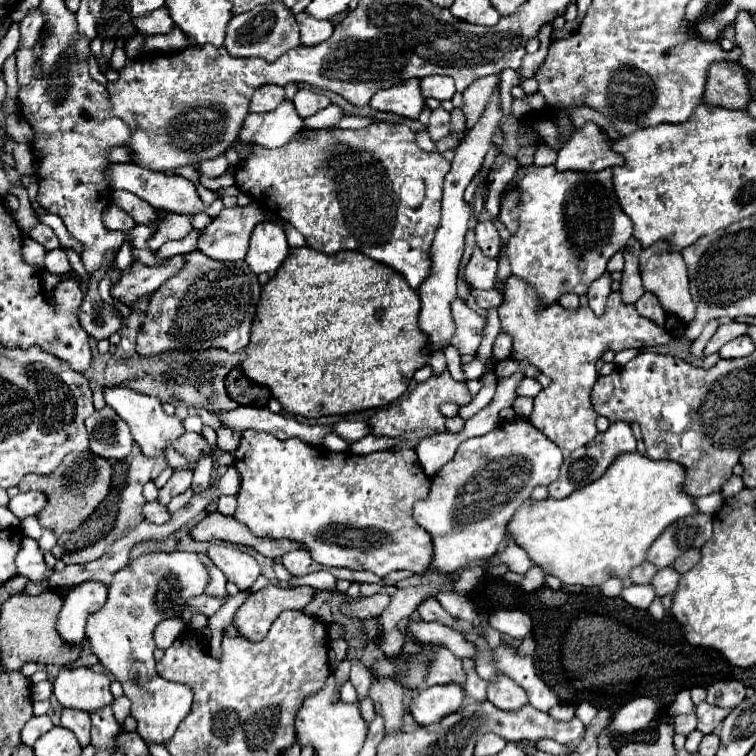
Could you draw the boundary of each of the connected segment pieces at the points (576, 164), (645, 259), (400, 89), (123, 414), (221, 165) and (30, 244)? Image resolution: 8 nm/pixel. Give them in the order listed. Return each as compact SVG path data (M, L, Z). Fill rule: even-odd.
M588 122L580 130L574 132L572 140L566 142L556 158L556 170L566 172L600 172L604 168L622 166L624 158L612 150L612 142L594 126Z
M664 242L652 244L650 248L642 250L642 254L640 254L640 276L642 276L644 290L652 292L660 300L662 308L668 314L678 316L684 324L690 324L694 320L694 316L696 316L696 304L694 304L694 300L690 296L690 290L688 290L686 264L684 264L680 252L670 252Z
M410 78L406 82L400 82L398 86L378 90L370 100L370 108L416 120L424 108L424 98L420 94L420 80Z
M116 386L116 388L104 388L104 398L106 398L106 404L110 408L114 408L118 412L118 416L130 426L136 444L140 446L142 454L148 458L156 458L156 456L164 454L166 448L186 432L182 420L178 420L178 416L168 416L162 410L162 404L152 396L134 392L130 388Z
M220 154L218 158L212 158L210 162L202 162L202 172L206 172L206 176L216 178L216 176L222 176L228 166L230 166L230 162L228 162L226 154Z
M24 238L24 246L22 246L22 256L24 256L24 260L28 262L28 264L32 264L34 268L38 268L38 270L42 270L44 268L44 256L46 256L46 248L40 244L40 242L36 242L36 240L32 240L32 238Z

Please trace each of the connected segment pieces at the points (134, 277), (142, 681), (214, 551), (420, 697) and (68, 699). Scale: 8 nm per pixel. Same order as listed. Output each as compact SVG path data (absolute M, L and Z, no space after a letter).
M174 256L162 266L144 266L138 260L132 260L132 268L122 270L122 278L110 288L110 296L134 310L134 302L138 302L138 298L154 294L166 278L174 276L182 268L182 264L184 260L180 256Z
M194 552L144 554L114 574L106 604L90 614L86 622L86 638L92 652L122 684L124 694L132 702L138 734L148 744L166 744L192 706L192 690L184 684L160 678L154 668L154 628L162 620L174 618L188 598L204 594L208 582L210 574Z
M212 544L208 548L208 556L214 564L218 564L226 580L234 582L240 590L248 590L260 576L258 562L246 552L240 552L228 544Z
M456 684L422 688L410 702L410 714L416 724L428 726L440 722L446 714L456 712L464 702L464 690Z
M60 668L60 674L52 684L54 696L64 708L92 714L94 710L106 708L114 702L108 676L90 668Z

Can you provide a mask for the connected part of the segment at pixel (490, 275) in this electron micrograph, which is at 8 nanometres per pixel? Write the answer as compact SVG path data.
M480 248L474 250L468 266L466 266L466 280L470 286L480 288L480 290L490 290L496 288L498 282L498 260L486 258Z

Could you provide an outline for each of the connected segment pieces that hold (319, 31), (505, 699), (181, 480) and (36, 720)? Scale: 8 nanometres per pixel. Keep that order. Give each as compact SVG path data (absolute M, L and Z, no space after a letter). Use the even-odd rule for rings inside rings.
M306 12L296 14L296 20L300 26L300 42L304 46L322 44L332 36L334 26L330 20L316 20L316 18L310 18L310 14L306 14Z
M508 676L498 678L498 682L490 682L488 700L500 710L520 710L522 706L528 704L522 686L518 686Z
M176 470L176 472L172 474L172 478L166 482L166 486L160 488L160 492L158 492L158 502L160 502L162 506L168 506L168 502L170 502L174 496L178 496L180 492L188 490L190 484L192 484L192 472L190 472L190 470Z
M34 716L34 718L30 718L30 720L26 722L24 730L22 730L22 742L24 742L26 746L34 746L34 742L36 742L42 734L46 734L52 726L54 726L54 724L52 724L50 716Z

